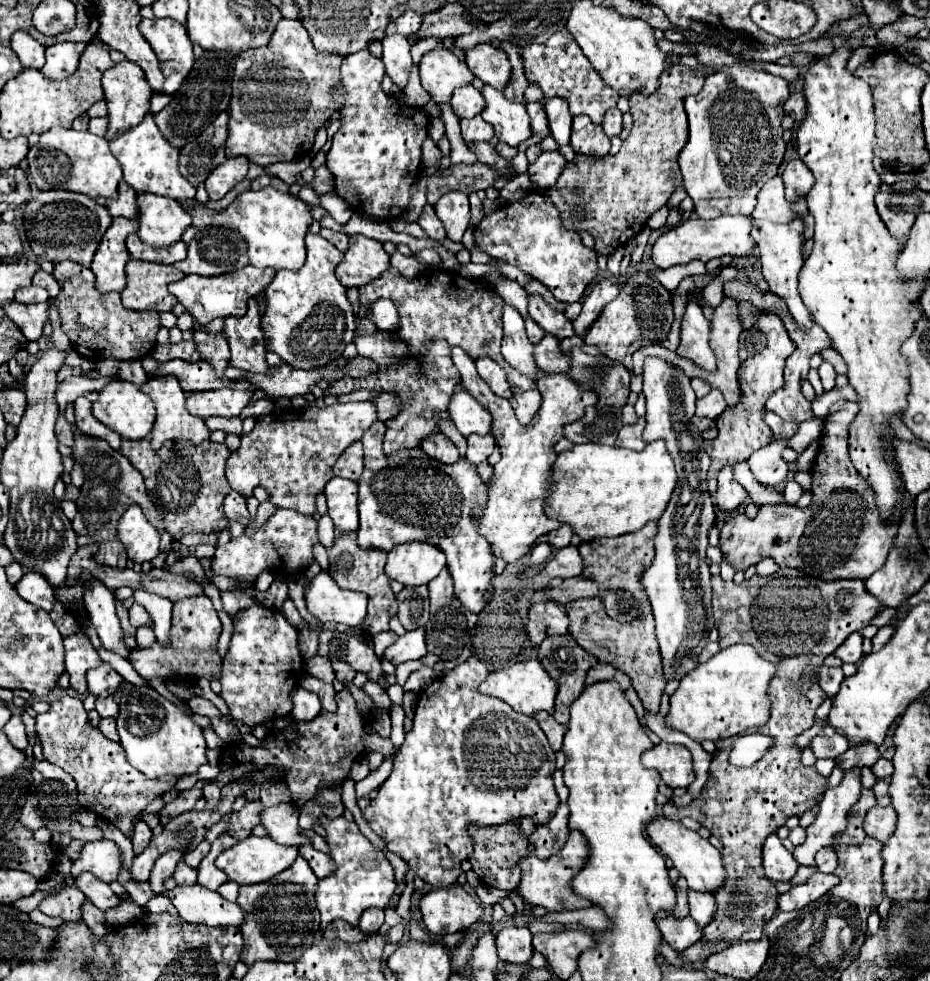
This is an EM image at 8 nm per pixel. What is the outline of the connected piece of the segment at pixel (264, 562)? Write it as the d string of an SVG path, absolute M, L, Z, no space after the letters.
M276 510L276 514L252 536L232 538L228 544L218 546L212 556L212 572L228 578L256 578L260 572L270 570L274 574L298 576L312 560L312 546L318 542L318 524L312 516L304 516L294 510Z

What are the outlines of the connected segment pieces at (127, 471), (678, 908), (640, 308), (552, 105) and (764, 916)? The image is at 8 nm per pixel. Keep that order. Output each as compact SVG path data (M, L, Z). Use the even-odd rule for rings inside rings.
M74 426L74 432L76 432L76 446L74 446L74 460L80 460L82 462L82 468L84 468L84 474L86 474L86 482L84 486L80 488L80 498L76 500L76 506L78 506L78 514L76 518L72 520L72 528L76 530L76 534L86 534L90 536L92 540L96 540L100 544L100 552L98 552L98 562L100 564L106 564L106 566L112 566L112 568L118 568L118 570L124 570L126 568L126 552L124 552L124 546L116 540L116 524L118 524L118 518L120 514L124 514L124 510L132 504L138 504L142 506L146 518L156 524L156 530L160 530L160 534L164 532L164 522L162 522L162 516L158 514L156 506L152 504L152 500L148 498L146 494L146 488L144 488L144 478L134 470L134 466L128 462L128 458L124 458L120 452L114 452L106 440L98 440L98 438L90 438L90 436L84 436L76 430Z
M678 878L674 890L676 890L676 906L674 906L672 914L676 918L684 918L684 916L688 916L688 886L686 886L684 878Z
M636 272L628 278L626 286L622 286L618 298L604 306L600 318L588 330L584 342L596 346L604 356L608 356L610 360L618 360L628 370L632 370L632 354L646 344L662 342L670 332L672 322L674 314L670 292L662 288L660 282L650 278L650 272Z
M552 98L546 100L546 114L550 120L550 132L552 138L562 146L570 142L570 126L572 126L572 116L568 112L568 102L564 98Z
M780 568L774 576L754 576L742 584L724 582L720 576L712 576L712 592L720 648L750 644L764 660L776 666L776 676L768 686L768 698L772 702L770 720L758 728L758 732L772 736L776 746L754 766L736 768L728 762L736 736L718 740L718 750L710 764L710 780L700 796L684 808L676 808L674 802L662 806L666 818L680 820L690 816L708 828L724 846L722 862L726 868L726 882L722 890L714 892L718 908L712 922L702 928L700 942L682 952L686 964L702 962L736 942L758 940L764 924L774 916L778 892L764 876L762 844L770 834L784 826L790 816L802 816L802 812L816 806L814 798L822 794L828 784L828 778L822 778L816 768L802 766L800 752L794 744L800 732L812 728L816 708L828 698L818 686L818 670L828 654L832 654L852 632L868 626L880 612L880 602L864 590L862 580L824 582L806 576L796 568ZM736 890L740 890L740 898L736 898Z

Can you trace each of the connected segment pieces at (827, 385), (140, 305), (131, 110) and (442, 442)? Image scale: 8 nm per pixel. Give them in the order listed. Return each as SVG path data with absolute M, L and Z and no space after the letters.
M822 362L822 366L818 368L818 374L820 374L820 380L822 380L822 388L828 392L834 388L834 380L836 380L836 372L834 368L828 364L828 362Z
M130 260L126 264L126 288L122 304L130 310L156 310L170 312L178 300L168 294L168 284L180 280L184 274L166 264L144 260Z
M122 60L114 68L106 70L102 78L102 88L104 88L104 100L108 104L108 130L104 138L112 140L116 134L120 134L120 130L128 130L142 122L142 118L148 114L150 108L152 88L148 86L140 66L132 64L130 60Z
M434 434L432 438L422 442L422 450L430 456L436 458L444 464L456 464L460 460L458 448L444 436L444 434Z

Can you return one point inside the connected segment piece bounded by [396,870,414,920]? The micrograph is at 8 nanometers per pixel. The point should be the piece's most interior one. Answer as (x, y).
(403, 907)

